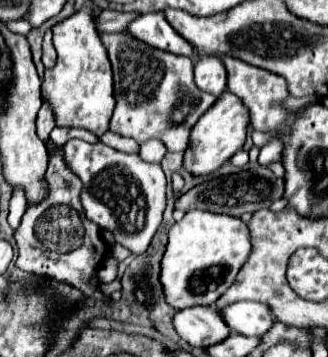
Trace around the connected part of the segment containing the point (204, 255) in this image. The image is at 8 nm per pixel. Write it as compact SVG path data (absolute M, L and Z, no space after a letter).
M190 210L168 234L168 248L162 258L162 286L170 306L182 310L190 306L214 304L234 282L252 252L248 224L226 214Z

